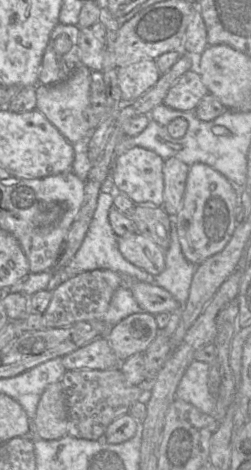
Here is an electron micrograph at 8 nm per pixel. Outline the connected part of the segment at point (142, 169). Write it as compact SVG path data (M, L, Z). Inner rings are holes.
M134 147L116 157L111 175L115 191L125 193L136 205L152 203L162 207L164 160L155 152Z

